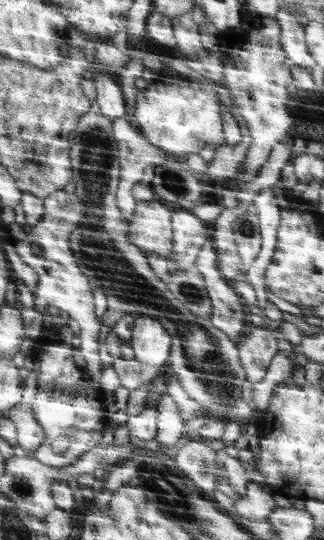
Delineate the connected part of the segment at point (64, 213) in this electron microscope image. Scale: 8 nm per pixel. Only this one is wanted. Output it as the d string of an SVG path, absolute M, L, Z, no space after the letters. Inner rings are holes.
M59 192L57 196L51 196L47 200L47 216L45 220L31 232L31 236L27 240L23 240L21 244L17 244L17 252L21 254L21 258L31 264L39 276L41 276L41 282L35 290L35 298L37 298L37 310L39 312L47 312L49 306L57 306L61 310L67 310L70 317L76 320L80 326L80 337L76 341L79 344L78 348L81 350L85 362L86 368L90 376L93 376L93 386L95 388L101 388L101 380L103 380L103 373L105 369L104 360L101 354L101 344L99 344L99 338L101 338L101 328L103 328L103 322L99 320L97 316L97 308L95 308L95 290L91 287L90 278L83 274L83 270L79 268L79 262L75 258L75 252L71 248L73 244L73 236L77 230L88 230L85 228L79 228L81 220L85 218L85 206L81 204L81 198L77 194L69 194L67 200L69 204L65 204L65 196L67 192ZM33 240L41 244L43 252L37 254L33 250Z

